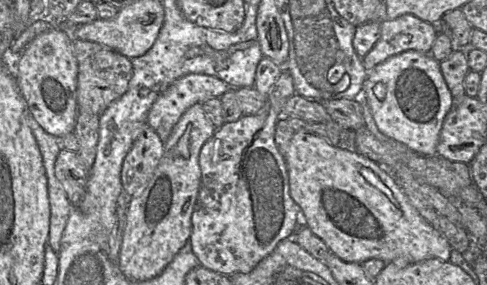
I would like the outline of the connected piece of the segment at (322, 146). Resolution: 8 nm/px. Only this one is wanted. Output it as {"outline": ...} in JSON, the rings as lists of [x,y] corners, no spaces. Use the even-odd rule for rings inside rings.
{"outline":[[[295,132],[292,136],[288,152],[285,155],[285,163],[289,179],[290,195],[294,202],[301,208],[307,227],[328,246],[332,254],[348,263],[364,263],[369,259],[379,259],[387,263],[393,263],[398,266],[408,266],[427,259],[437,258],[441,261],[450,261],[452,247],[448,240],[439,229],[427,222],[412,205],[405,192],[397,184],[390,173],[386,172],[382,166],[379,166],[369,158],[357,153],[331,145],[326,139],[316,136],[309,132]],[[362,168],[369,168],[371,172],[364,177],[361,174]]]}

